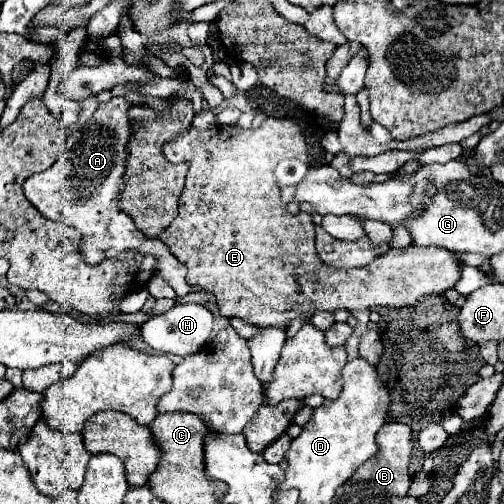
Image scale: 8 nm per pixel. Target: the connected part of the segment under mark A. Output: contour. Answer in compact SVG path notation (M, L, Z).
M112 97L110 101L100 103L90 121L86 121L84 127L70 137L74 139L74 143L80 143L80 149L76 145L70 151L64 151L50 169L28 177L24 183L24 193L26 199L46 219L60 221L82 231L82 255L84 261L88 261L90 265L98 265L100 261L130 249L156 255L156 275L166 279L178 297L184 297L192 291L192 287L186 281L184 263L180 263L162 241L146 241L146 237L136 229L132 217L128 217L118 205L120 193L126 185L122 175L126 169L126 145L130 139L128 109L130 105L128 101L124 101L124 97Z

